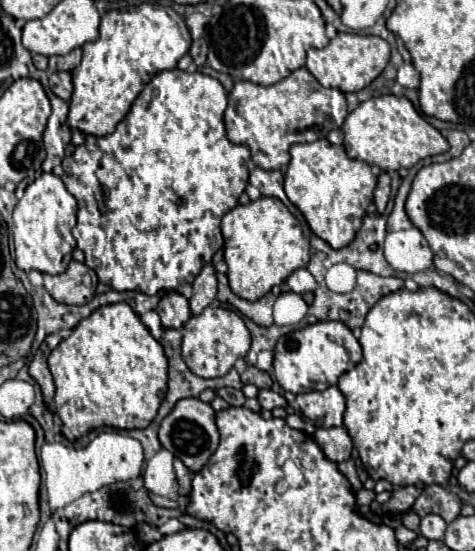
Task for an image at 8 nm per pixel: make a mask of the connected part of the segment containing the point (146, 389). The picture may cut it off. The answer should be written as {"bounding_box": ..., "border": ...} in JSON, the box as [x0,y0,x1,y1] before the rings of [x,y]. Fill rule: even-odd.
{"bounding_box":[49,303,167,441],"border":[[[127,303],[99,307],[87,319],[79,321],[73,333],[51,351],[49,369],[57,387],[53,399],[55,415],[61,419],[61,433],[69,441],[77,441],[91,429],[103,425],[115,429],[145,429],[155,419],[163,395],[167,393],[167,357],[163,347]]]}

